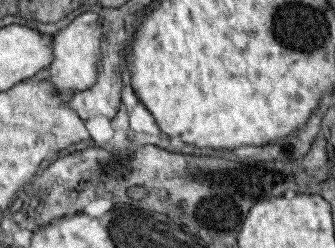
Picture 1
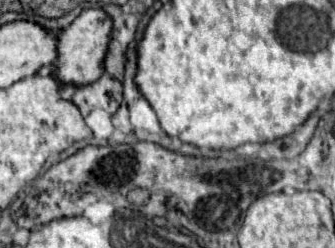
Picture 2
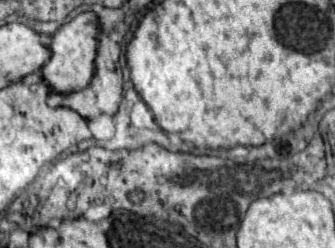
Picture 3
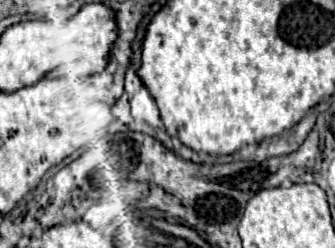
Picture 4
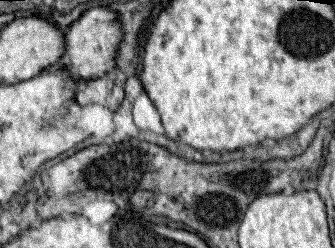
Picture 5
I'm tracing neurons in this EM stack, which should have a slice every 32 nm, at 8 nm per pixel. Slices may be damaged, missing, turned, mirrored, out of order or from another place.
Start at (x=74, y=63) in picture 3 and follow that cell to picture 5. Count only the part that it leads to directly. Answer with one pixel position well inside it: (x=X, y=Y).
(x=93, y=45)

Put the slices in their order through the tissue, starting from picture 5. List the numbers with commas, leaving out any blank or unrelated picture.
5, 4, 2, 1, 3

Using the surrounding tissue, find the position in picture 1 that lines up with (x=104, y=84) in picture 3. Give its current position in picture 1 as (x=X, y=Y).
(x=103, y=88)

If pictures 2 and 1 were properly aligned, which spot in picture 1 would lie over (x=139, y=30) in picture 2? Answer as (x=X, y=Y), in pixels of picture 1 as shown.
(x=138, y=30)

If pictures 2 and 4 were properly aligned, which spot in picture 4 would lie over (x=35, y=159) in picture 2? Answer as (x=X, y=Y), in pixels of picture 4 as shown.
(x=39, y=166)

